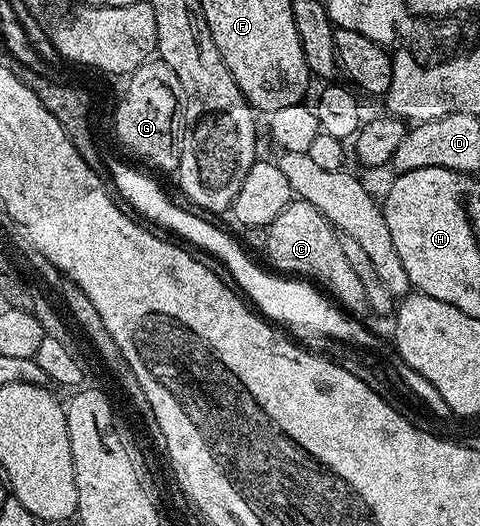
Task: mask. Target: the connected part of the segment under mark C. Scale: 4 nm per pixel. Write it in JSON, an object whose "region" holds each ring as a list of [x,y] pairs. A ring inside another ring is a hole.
{"region":[[[295,197],[291,204],[267,227],[268,243],[265,257],[276,272],[298,277],[318,285],[340,308],[348,313],[368,310],[365,287],[341,249],[336,228],[309,201]]]}

